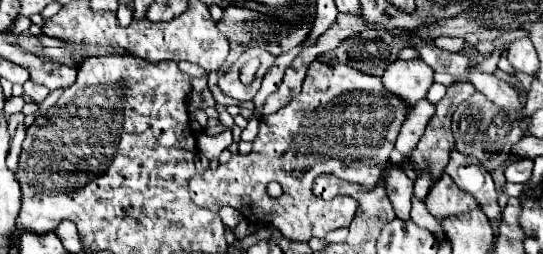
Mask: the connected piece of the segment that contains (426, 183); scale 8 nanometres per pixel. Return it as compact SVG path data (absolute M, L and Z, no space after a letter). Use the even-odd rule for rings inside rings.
M420 172L418 180L416 180L416 184L414 184L414 196L416 196L420 202L425 200L426 194L428 194L428 190L430 190L430 186L432 186L432 182L434 182L434 178L430 178L430 174Z

